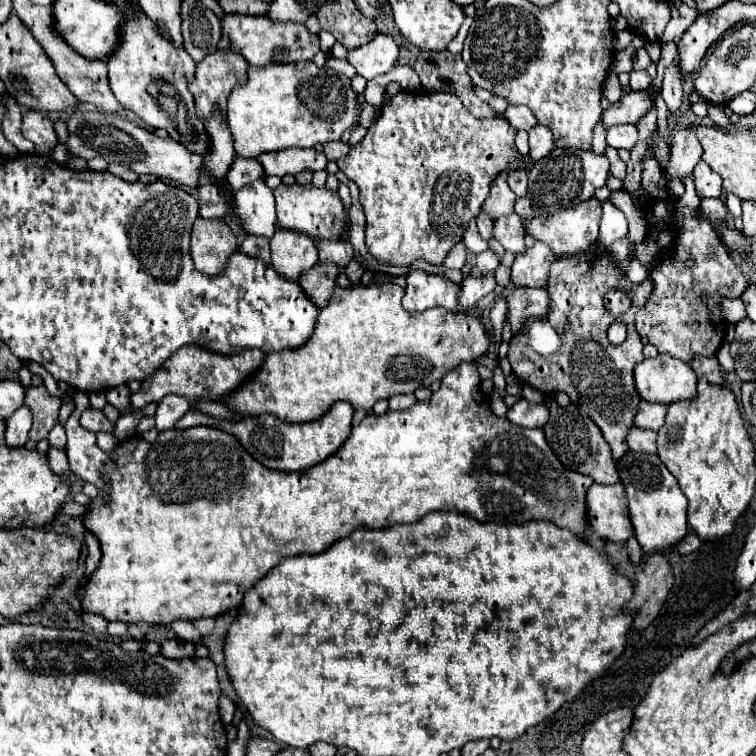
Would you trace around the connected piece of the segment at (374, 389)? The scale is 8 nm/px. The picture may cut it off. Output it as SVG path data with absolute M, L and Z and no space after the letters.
M354 284L350 288L336 286L326 308L320 310L314 332L310 338L294 348L272 352L264 356L264 364L226 398L224 406L244 416L258 416L264 412L280 416L284 422L310 422L336 400L346 400L354 408L366 412L372 410L376 400L390 398L394 394L416 392L418 388L430 388L434 380L442 380L446 372L454 370L460 362L474 362L488 350L488 336L480 320L472 314L452 314L444 308L430 308L424 312L408 312L402 306L404 290L396 284Z

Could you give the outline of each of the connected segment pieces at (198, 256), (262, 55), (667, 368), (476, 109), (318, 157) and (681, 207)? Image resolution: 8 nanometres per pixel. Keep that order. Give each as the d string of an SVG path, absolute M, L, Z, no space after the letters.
M198 218L192 228L190 254L202 274L220 274L228 258L238 250L238 240L224 220Z
M226 14L222 20L222 30L230 36L232 48L252 66L264 66L268 62L308 62L320 50L318 38L312 36L304 24L270 24L264 16Z
M658 354L636 364L634 382L642 400L672 404L694 398L698 378L686 362Z
M420 50L414 70L420 76L420 82L426 90L456 94L472 116L476 118L498 116L488 102L476 96L474 84L468 76L468 68L460 54L452 54L450 50L440 50L440 52Z
M284 148L282 152L262 152L258 156L258 162L264 168L264 176L294 176L306 168L324 170L328 160L322 152L314 152L312 148Z
M690 174L683 183L685 192L676 202L677 212L681 213L684 218L695 217L696 210L700 207L701 199L698 197L695 190L693 174Z

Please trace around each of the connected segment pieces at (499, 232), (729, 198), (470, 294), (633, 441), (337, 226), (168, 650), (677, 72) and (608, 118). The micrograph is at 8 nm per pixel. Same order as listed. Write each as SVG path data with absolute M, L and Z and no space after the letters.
M516 214L500 216L494 222L494 238L504 246L504 250L510 250L514 254L520 254L526 250L524 246L524 226L522 220Z
M728 192L725 200L728 211L736 218L742 214L742 201L734 194Z
M488 274L488 276L480 276L480 278L474 278L474 276L466 276L462 282L460 282L460 306L462 310L472 310L476 306L476 302L480 302L486 294L490 294L492 290L496 288L496 280L494 280L494 274Z
M630 428L626 436L626 444L630 450L654 454L656 452L656 432L642 430L642 428Z
M280 184L274 190L274 198L276 198L276 214L280 228L304 232L310 238L338 240L342 238L344 228L348 226L348 214L344 212L338 194L330 192L328 188L316 188L314 184L294 184L294 186Z
M180 638L162 642L162 654L168 658L190 658L190 656L194 656L194 650L196 650L196 646L192 642L186 642Z
M672 62L666 70L664 70L664 82L662 82L662 98L668 104L668 110L676 112L680 108L682 102L682 70L678 66L678 62Z
M646 90L630 92L602 112L600 124L604 126L604 130L616 124L636 124L638 118L642 118L648 112L648 108L650 108L650 96L646 94Z

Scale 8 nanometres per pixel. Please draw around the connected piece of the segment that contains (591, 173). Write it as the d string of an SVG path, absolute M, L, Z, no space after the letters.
M554 148L550 156L538 160L532 170L528 172L528 196L518 198L514 212L520 218L534 218L534 216L550 216L560 210L574 208L582 200L594 196L594 190L606 184L608 178L608 158L590 152L578 152L572 148Z

